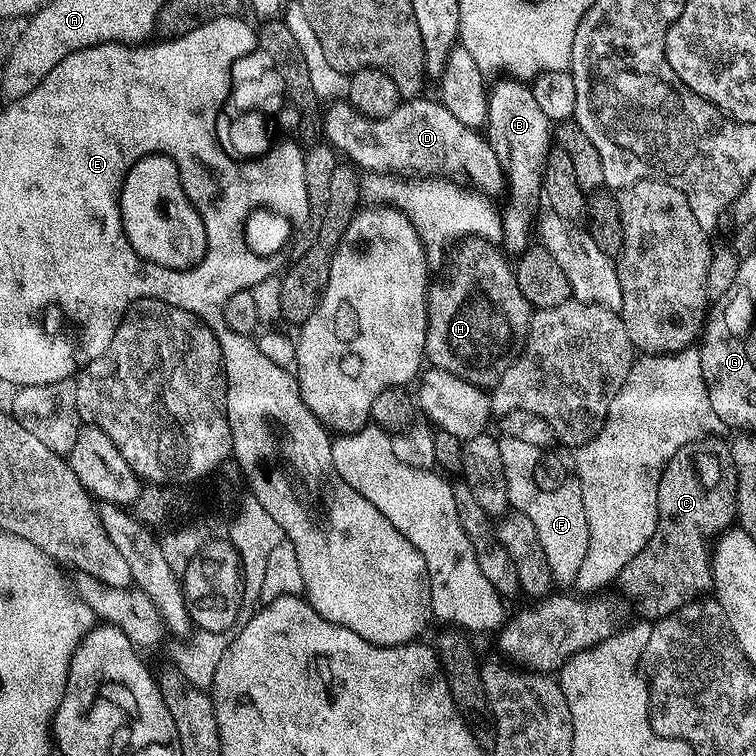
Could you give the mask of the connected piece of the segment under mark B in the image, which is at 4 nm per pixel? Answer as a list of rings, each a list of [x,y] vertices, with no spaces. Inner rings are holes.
[[[501,80],[491,85],[488,93],[488,122],[486,139],[489,146],[498,154],[498,162],[504,171],[504,183],[508,201],[502,204],[502,248],[508,254],[521,254],[527,251],[534,240],[534,225],[542,208],[542,174],[546,158],[554,147],[554,128],[542,114],[538,101],[534,98],[527,83]]]

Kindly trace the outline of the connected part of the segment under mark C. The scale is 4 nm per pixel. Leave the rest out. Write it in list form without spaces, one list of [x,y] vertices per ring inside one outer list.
[[[713,434],[690,442],[670,458],[658,482],[658,522],[650,542],[638,550],[638,555],[622,570],[618,589],[632,603],[639,619],[655,622],[674,614],[692,600],[703,597],[712,587],[712,561],[710,559],[710,540],[708,535],[727,529],[737,519],[736,511],[736,467],[732,461],[729,441]]]

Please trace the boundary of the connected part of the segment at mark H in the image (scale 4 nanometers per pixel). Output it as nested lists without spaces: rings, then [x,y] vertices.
[[[466,236],[455,247],[447,253],[444,267],[435,273],[434,279],[428,285],[428,325],[426,326],[426,346],[424,347],[426,360],[433,368],[450,370],[450,374],[458,374],[458,378],[462,378],[474,386],[491,390],[498,382],[498,378],[502,378],[502,374],[506,374],[506,370],[511,366],[513,359],[519,356],[520,351],[524,349],[534,309],[531,304],[528,304],[526,298],[523,297],[522,292],[516,285],[516,274],[513,265],[510,262],[508,265],[509,257],[493,241],[484,240],[481,236]]]

